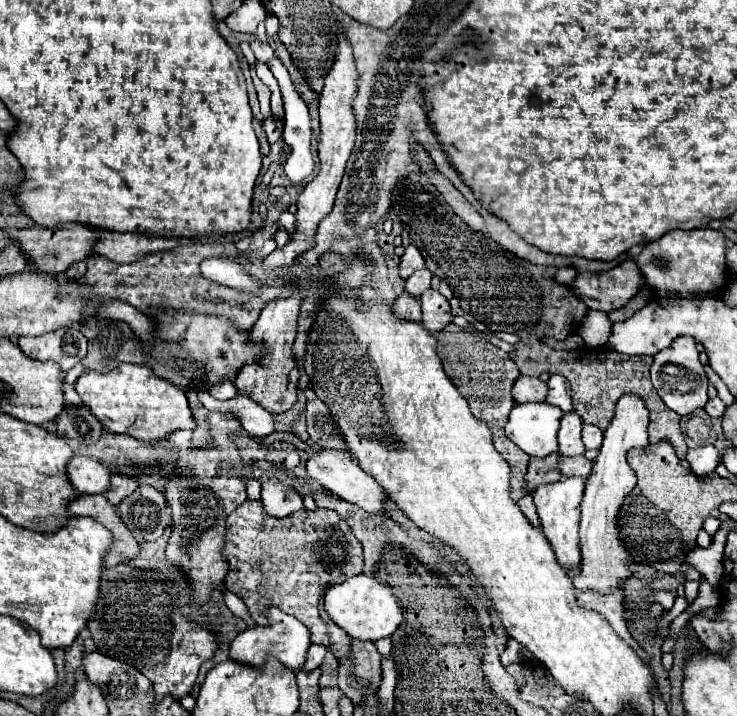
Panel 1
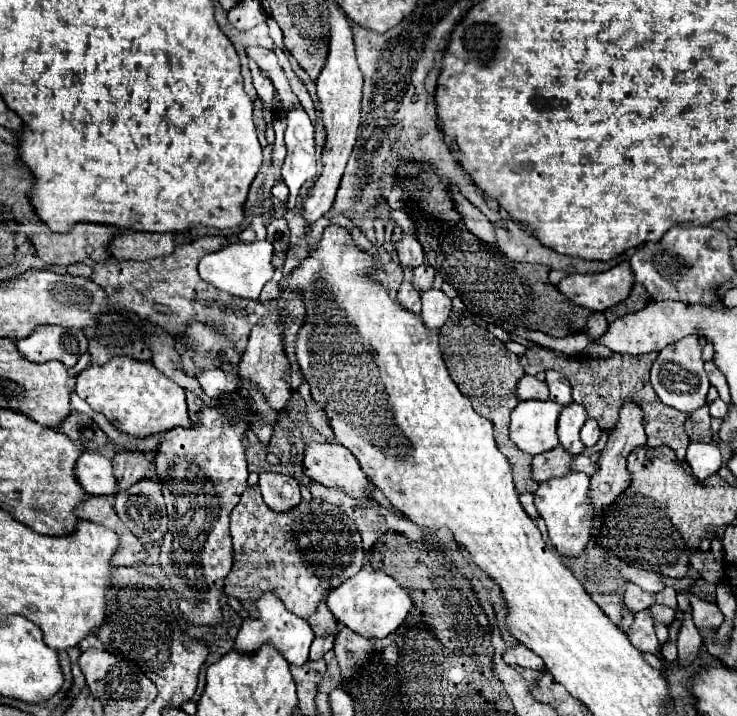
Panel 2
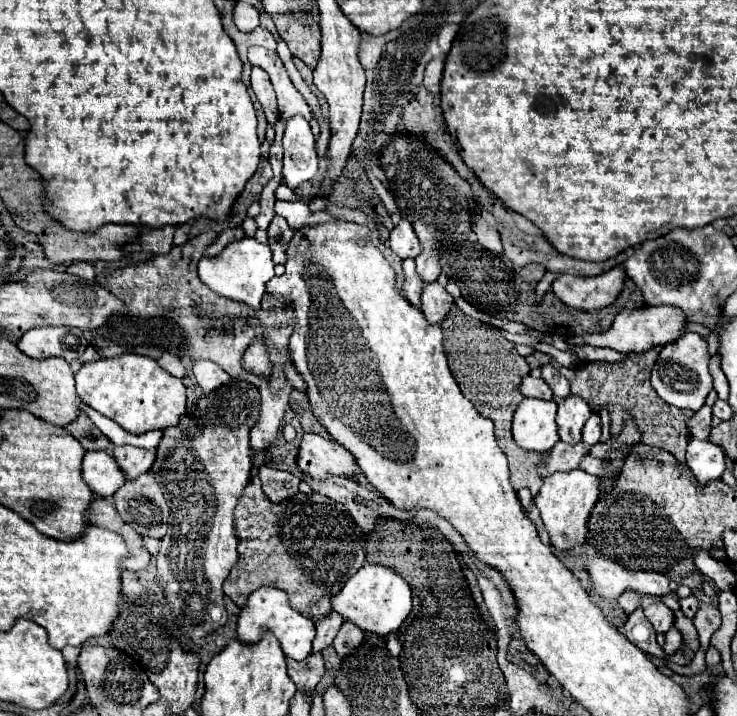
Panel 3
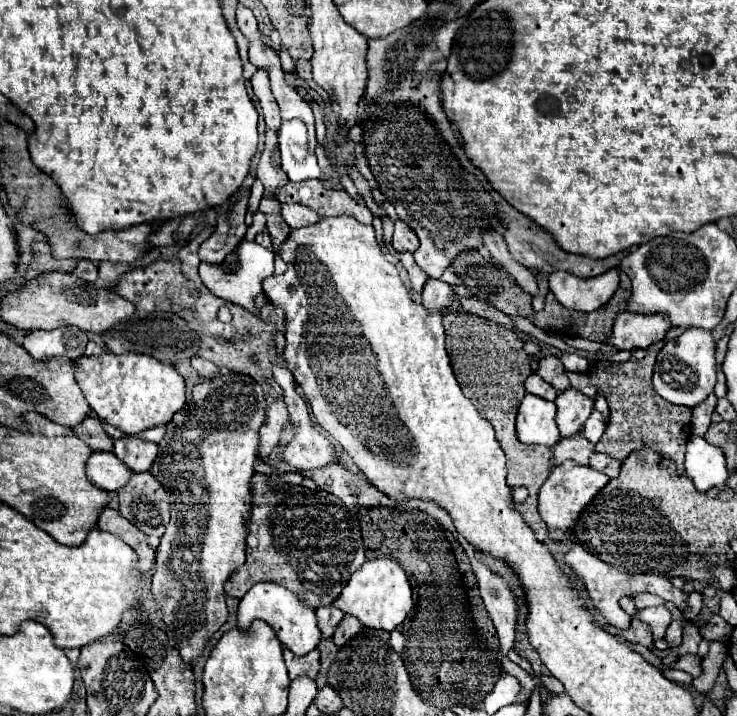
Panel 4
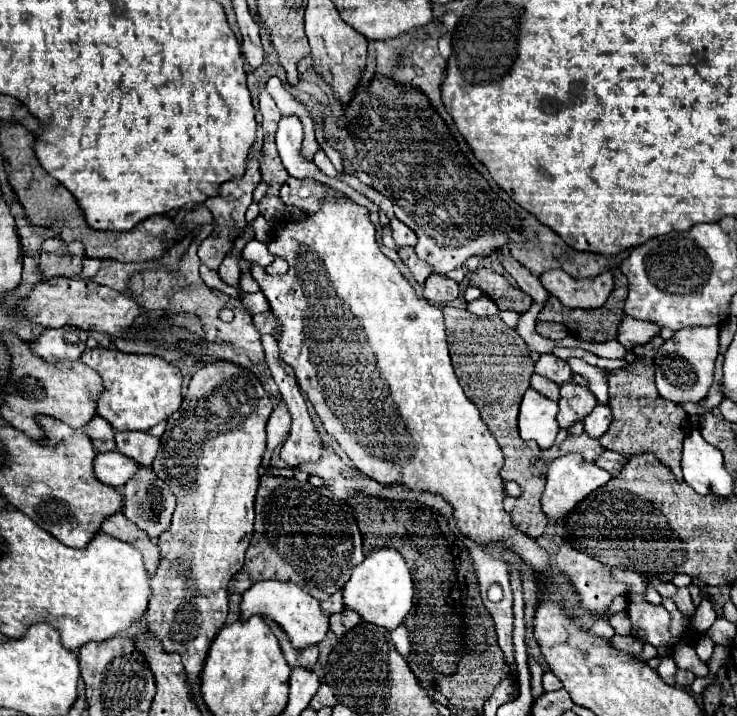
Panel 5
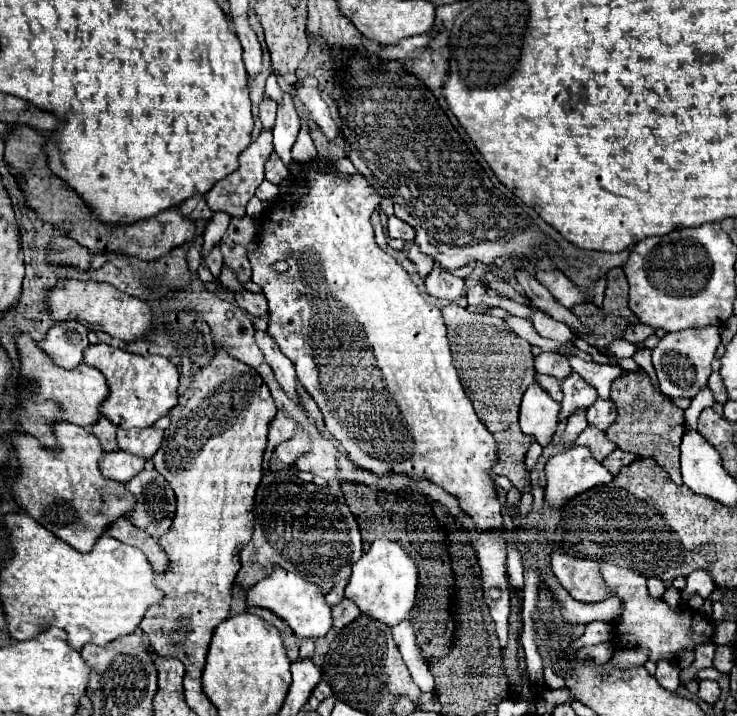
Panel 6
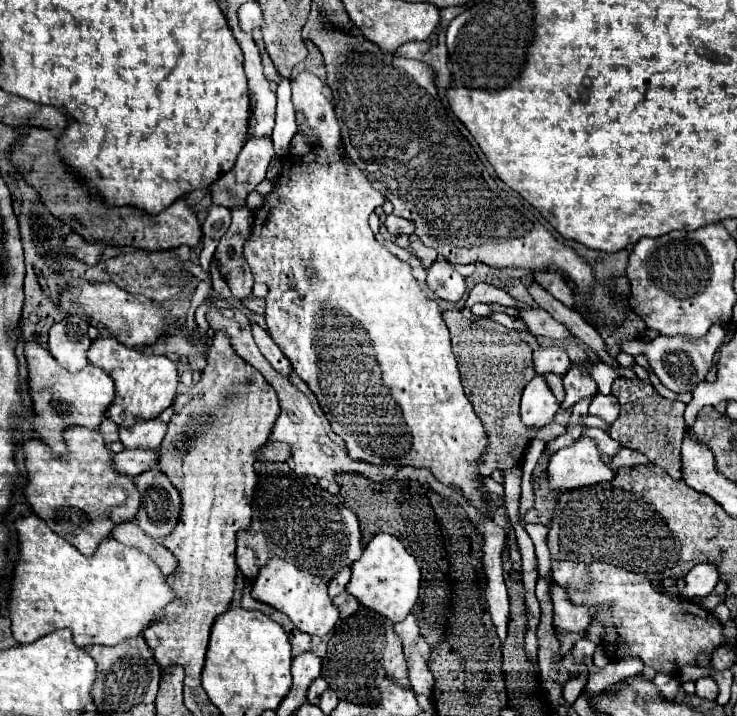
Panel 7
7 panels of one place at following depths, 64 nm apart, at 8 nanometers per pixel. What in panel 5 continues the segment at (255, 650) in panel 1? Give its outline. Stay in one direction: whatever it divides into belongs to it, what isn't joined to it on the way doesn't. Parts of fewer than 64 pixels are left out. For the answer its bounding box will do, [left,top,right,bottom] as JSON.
[240,580,328,650]

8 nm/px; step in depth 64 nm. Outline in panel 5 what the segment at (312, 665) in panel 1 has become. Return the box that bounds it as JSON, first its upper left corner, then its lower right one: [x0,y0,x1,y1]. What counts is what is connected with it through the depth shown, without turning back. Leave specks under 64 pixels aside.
[322,592,344,616]

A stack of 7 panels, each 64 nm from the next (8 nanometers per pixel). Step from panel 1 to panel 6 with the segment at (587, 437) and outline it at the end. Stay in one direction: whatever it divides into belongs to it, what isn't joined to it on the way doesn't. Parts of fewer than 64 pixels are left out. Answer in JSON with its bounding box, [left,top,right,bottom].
[586,398,616,430]

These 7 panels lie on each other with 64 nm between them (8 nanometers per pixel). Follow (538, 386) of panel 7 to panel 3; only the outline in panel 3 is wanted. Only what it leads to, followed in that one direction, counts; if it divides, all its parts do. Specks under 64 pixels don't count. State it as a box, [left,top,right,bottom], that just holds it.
[512,398,560,452]

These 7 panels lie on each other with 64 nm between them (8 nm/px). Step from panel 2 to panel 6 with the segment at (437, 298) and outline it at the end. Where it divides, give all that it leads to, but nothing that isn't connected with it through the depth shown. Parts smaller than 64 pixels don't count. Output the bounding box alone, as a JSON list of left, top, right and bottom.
[424,266,464,302]

